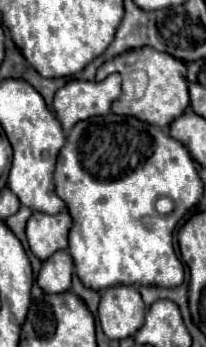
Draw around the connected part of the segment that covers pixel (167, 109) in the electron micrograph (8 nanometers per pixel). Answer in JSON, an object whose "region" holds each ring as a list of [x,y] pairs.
{"region":[[[139,48],[139,50],[131,50],[131,52],[125,52],[109,62],[105,62],[99,70],[97,70],[97,82],[105,80],[109,74],[129,74],[133,70],[143,70],[147,72],[149,76],[149,86],[147,86],[147,92],[141,100],[135,100],[135,102],[127,102],[125,106],[121,104],[121,100],[113,102],[111,110],[113,112],[119,112],[123,116],[135,116],[137,120],[143,120],[147,124],[155,124],[159,128],[167,128],[171,124],[171,120],[175,120],[175,116],[181,116],[185,112],[185,108],[189,106],[189,90],[187,90],[187,66],[173,58],[171,54],[167,52],[159,52],[155,48]]]}

